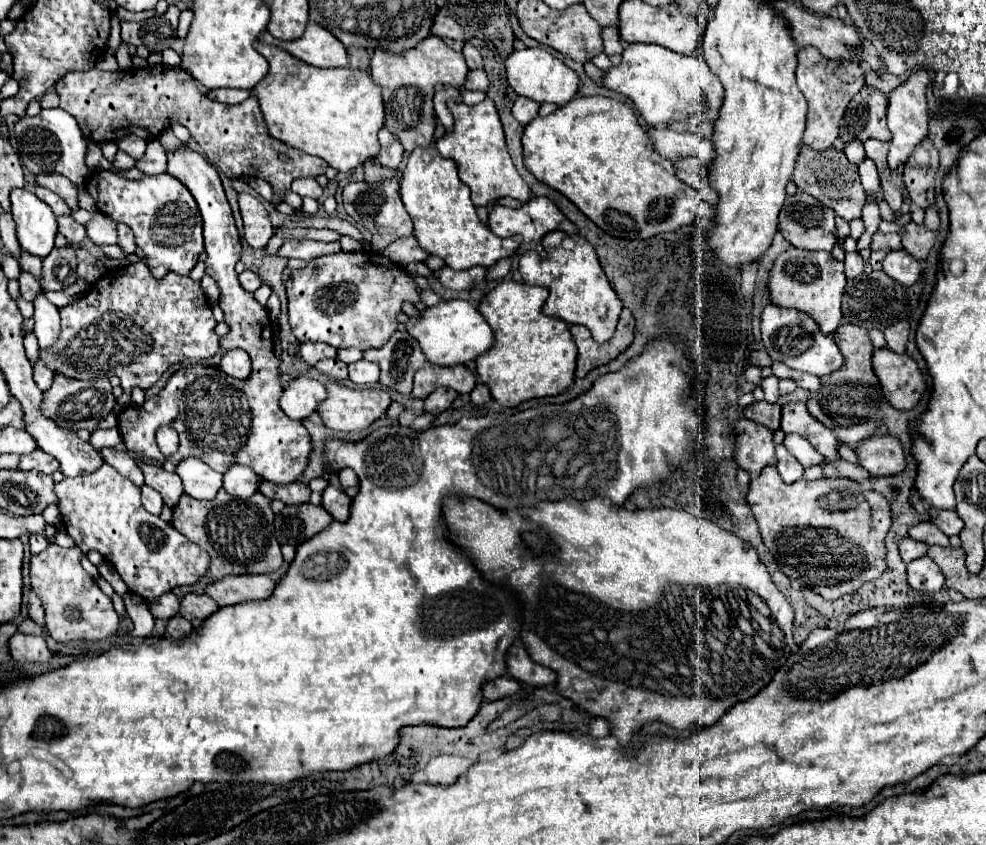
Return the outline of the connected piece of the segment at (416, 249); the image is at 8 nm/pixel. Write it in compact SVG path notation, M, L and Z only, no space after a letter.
M408 236L404 240L396 240L396 244L390 244L382 250L382 254L392 260L394 264L406 266L412 262L424 262L428 258L428 252L424 252L414 236Z

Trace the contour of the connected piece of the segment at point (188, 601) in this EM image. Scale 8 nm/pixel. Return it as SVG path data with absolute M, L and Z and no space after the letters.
M188 594L182 600L180 606L180 616L184 616L186 620L206 620L210 614L214 614L220 606L216 604L216 600L212 600L208 594Z

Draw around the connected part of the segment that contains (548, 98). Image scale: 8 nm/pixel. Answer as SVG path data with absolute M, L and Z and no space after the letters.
M544 48L514 50L506 60L506 76L508 76L508 84L514 88L518 96L526 96L538 104L552 102L556 106L568 104L576 96L580 84L578 74L572 68L568 68L562 60L546 52Z

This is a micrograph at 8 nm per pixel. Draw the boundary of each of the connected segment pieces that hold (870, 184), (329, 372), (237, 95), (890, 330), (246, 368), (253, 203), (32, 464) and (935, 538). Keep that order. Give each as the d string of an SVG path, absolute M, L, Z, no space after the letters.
M862 160L858 164L860 170L860 178L862 178L862 186L866 190L866 194L876 194L880 190L880 182L878 182L878 168L874 164L874 160Z
M334 358L334 360L320 360L316 364L316 370L326 374L326 376L330 376L332 380L346 380L348 378L348 366L342 360L338 360L338 358Z
M220 88L209 91L207 96L212 100L224 102L224 104L240 104L240 102L244 102L244 100L250 96L250 92L248 92L248 90Z
M906 320L888 326L888 328L884 330L888 348L890 348L892 352L904 354L904 352L906 352L906 344L908 344L908 332L910 332L910 324L908 324Z
M240 348L226 350L222 354L222 360L220 360L218 368L222 372L226 372L228 376L232 376L232 378L248 378L248 374L250 374L250 356Z
M240 194L238 196L242 220L244 220L244 238L252 248L264 248L268 240L274 234L274 228L270 224L268 210L264 208L262 200L252 194Z
M38 448L36 452L32 452L28 456L20 456L20 462L16 468L18 470L40 470L44 474L52 474L58 470L58 460Z
M920 522L920 524L916 524L916 526L912 526L908 530L908 534L910 534L910 538L926 542L930 546L932 544L938 544L938 546L948 546L950 544L948 536L944 532L940 532L932 522Z

